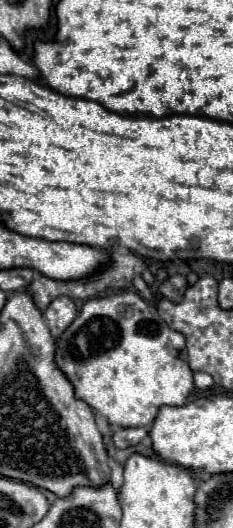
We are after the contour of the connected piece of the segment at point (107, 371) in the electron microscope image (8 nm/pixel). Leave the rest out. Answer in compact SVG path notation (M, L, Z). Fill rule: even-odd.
M134 290L108 294L104 298L88 300L76 320L56 340L56 364L72 382L76 396L88 402L114 426L150 426L160 406L182 406L194 390L194 372L188 366L186 338L172 330L156 312L152 302L140 298Z

